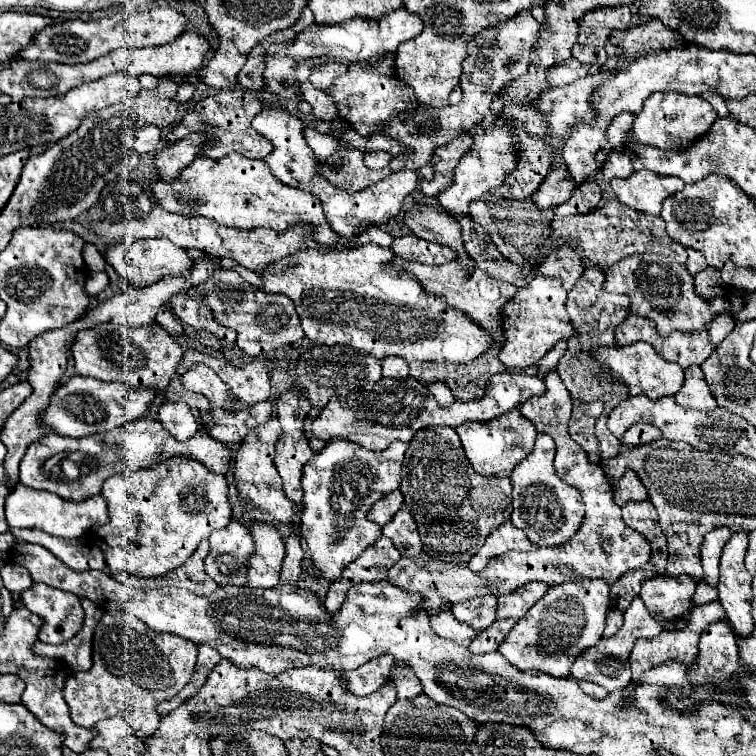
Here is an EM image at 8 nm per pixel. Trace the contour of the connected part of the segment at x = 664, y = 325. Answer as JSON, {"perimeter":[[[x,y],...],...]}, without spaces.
{"perimeter":[[[632,254],[632,256],[626,256],[624,260],[612,264],[608,270],[606,270],[606,280],[604,280],[604,286],[602,286],[606,292],[618,292],[618,294],[624,294],[630,298],[630,308],[628,312],[634,314],[634,316],[640,316],[640,318],[648,318],[656,324],[656,330],[662,334],[662,336],[668,336],[672,334],[672,330],[678,330],[678,332],[698,332],[706,326],[712,324],[712,320],[720,314],[720,312],[730,312],[732,310],[732,302],[730,300],[724,300],[724,298],[716,298],[714,302],[704,302],[698,294],[694,294],[694,284],[692,284],[692,274],[686,270],[684,264],[678,264],[678,262],[672,262],[670,258],[662,256],[662,254]]]}

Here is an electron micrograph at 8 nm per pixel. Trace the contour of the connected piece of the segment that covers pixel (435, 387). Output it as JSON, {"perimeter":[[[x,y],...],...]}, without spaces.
{"perimeter":[[[430,384],[430,392],[440,406],[450,406],[456,402],[456,398],[452,396],[452,392],[448,390],[446,384]]]}

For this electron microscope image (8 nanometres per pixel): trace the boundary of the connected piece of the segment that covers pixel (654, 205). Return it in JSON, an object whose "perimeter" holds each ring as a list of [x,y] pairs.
{"perimeter":[[[648,170],[632,172],[632,176],[624,180],[612,180],[612,190],[618,200],[646,214],[660,214],[662,202],[682,188],[684,182],[680,178],[660,176]]]}

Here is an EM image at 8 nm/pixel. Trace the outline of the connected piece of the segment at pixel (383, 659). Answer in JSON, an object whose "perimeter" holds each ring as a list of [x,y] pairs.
{"perimeter":[[[380,656],[370,660],[368,664],[352,670],[352,672],[342,672],[340,680],[344,680],[348,692],[352,692],[354,696],[368,696],[372,692],[376,692],[380,686],[384,686],[390,668],[392,668],[394,660],[392,656]]]}

